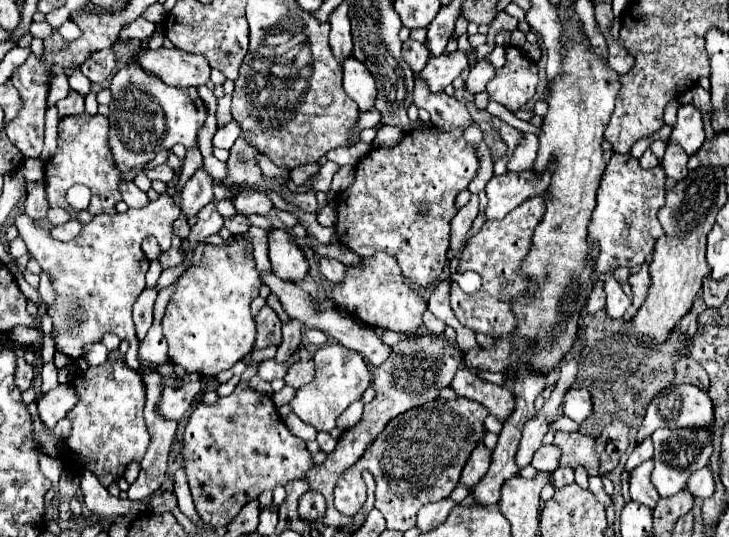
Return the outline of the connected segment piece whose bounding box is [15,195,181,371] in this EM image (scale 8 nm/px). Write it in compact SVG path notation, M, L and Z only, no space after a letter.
M161 195L143 209L127 209L115 215L95 215L91 223L83 225L83 231L73 241L57 241L49 229L35 225L35 219L17 213L15 227L19 237L25 241L31 257L41 265L45 273L51 275L57 299L55 307L45 305L49 317L53 319L53 329L57 331L55 347L71 359L83 357L83 349L89 343L101 341L105 333L115 333L130 344L125 361L132 369L140 370L137 357L139 343L135 337L135 325L131 319L133 303L145 289L145 273L149 269L149 259L141 251L141 241L149 235L157 237L161 249L171 247L173 221L179 217L181 209L173 203L169 195Z

